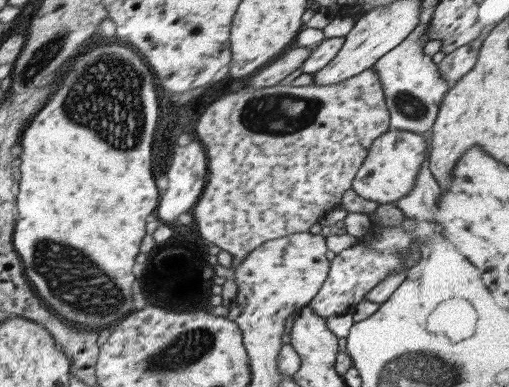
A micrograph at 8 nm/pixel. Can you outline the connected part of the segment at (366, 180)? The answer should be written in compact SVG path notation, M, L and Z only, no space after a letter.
M391 128L372 141L368 154L352 181L352 189L364 200L376 202L377 205L395 205L412 190L426 157L428 152L424 135Z

